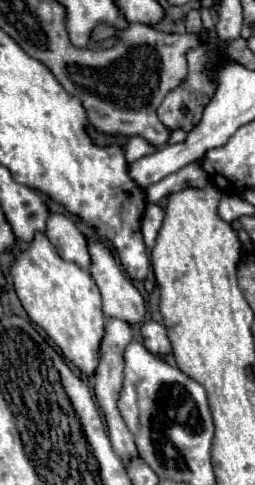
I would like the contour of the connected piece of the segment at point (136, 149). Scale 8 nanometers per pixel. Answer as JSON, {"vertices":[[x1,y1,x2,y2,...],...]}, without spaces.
{"vertices":[[131,138,129,142,127,142,127,146,125,146,125,158,127,158,127,162,131,164,131,162,135,162,135,160,139,160,139,158,143,158,143,156,147,156,147,154,151,154,151,152,155,152,157,148,153,148,149,142,145,142,143,138]]}

